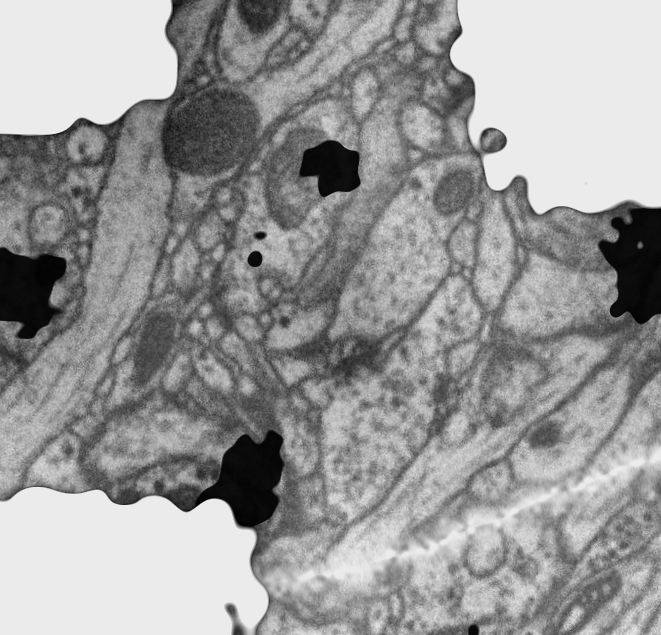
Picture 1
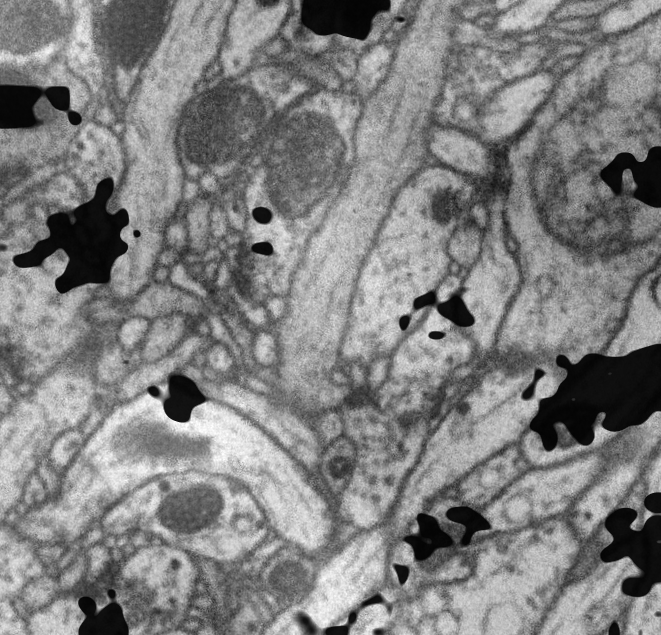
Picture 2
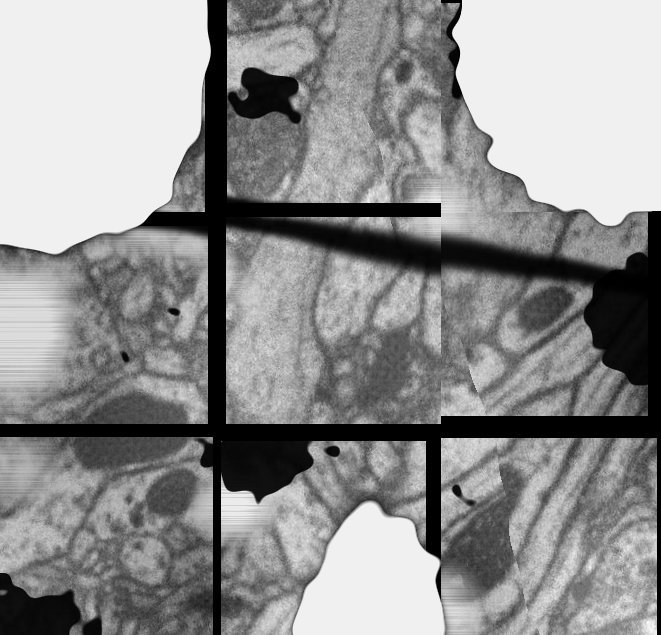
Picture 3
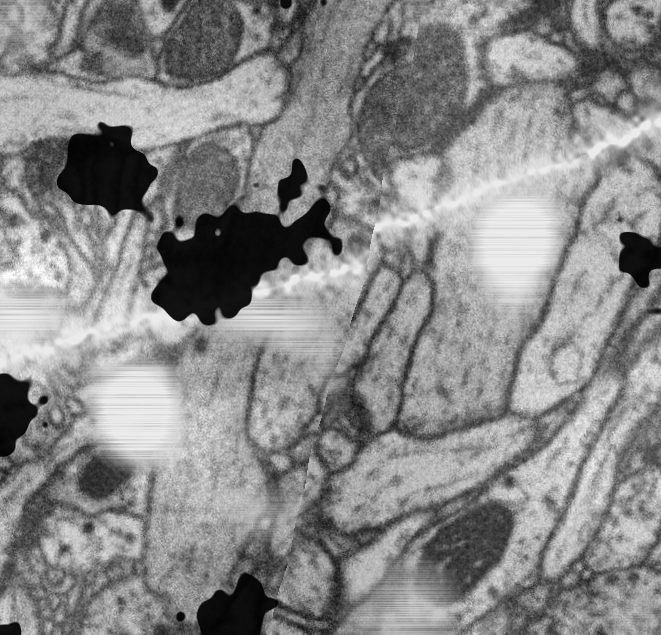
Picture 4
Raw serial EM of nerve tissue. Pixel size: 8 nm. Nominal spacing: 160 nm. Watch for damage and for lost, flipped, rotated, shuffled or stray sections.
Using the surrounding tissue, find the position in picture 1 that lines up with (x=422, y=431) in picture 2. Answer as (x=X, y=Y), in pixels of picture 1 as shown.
(x=421, y=429)

